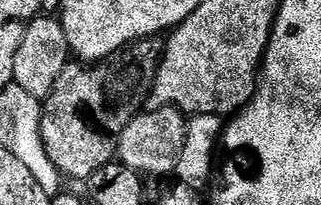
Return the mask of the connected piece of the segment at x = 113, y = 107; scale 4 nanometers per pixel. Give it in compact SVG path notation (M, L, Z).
M159 38L135 40L128 44L124 51L109 60L84 64L68 62L65 70L61 70L61 78L53 82L53 90L47 95L46 100L42 101L43 117L41 118L45 150L49 154L49 162L53 162L60 177L72 176L79 182L86 182L93 174L97 174L97 170L101 170L101 166L112 163L116 159L119 136L133 117L131 107L135 104L135 95L139 91L142 93L149 82L154 81L159 64L163 60L164 47L164 41Z

